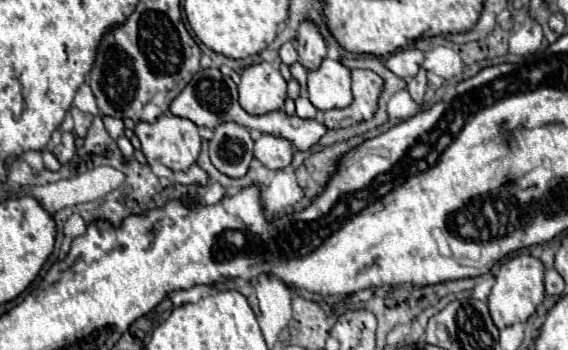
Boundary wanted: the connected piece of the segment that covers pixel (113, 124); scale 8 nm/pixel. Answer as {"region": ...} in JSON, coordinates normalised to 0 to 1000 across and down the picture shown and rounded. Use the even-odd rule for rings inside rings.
{"region":[[[178,331],[181,337],[181,354],[185,354],[185,371],[195,383],[195,394],[210,394],[217,389],[220,377],[220,360],[217,360],[217,343],[213,337],[195,337],[195,331]]]}

